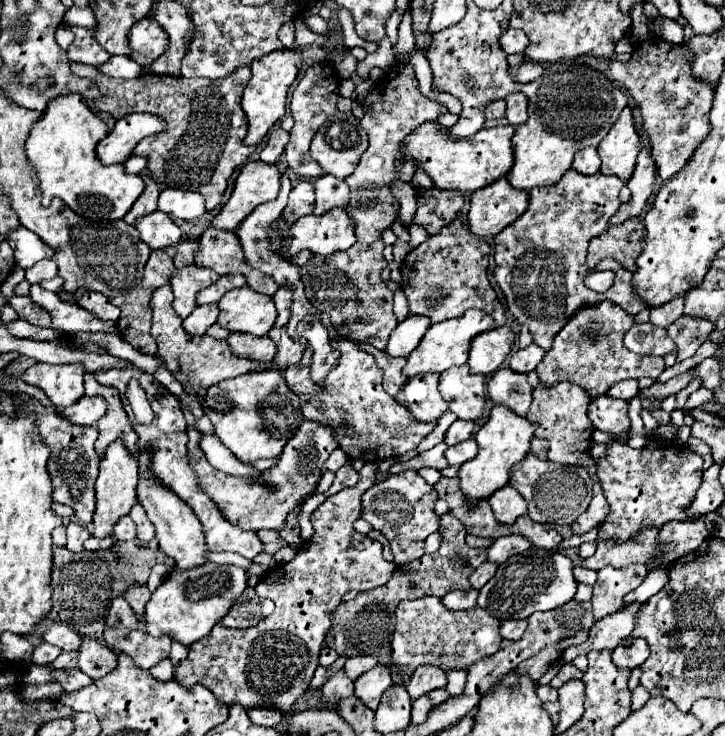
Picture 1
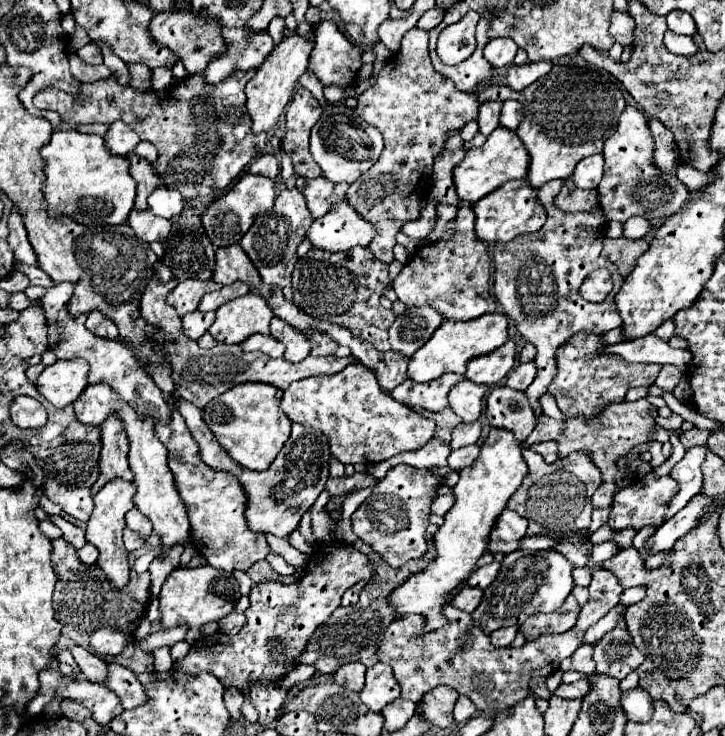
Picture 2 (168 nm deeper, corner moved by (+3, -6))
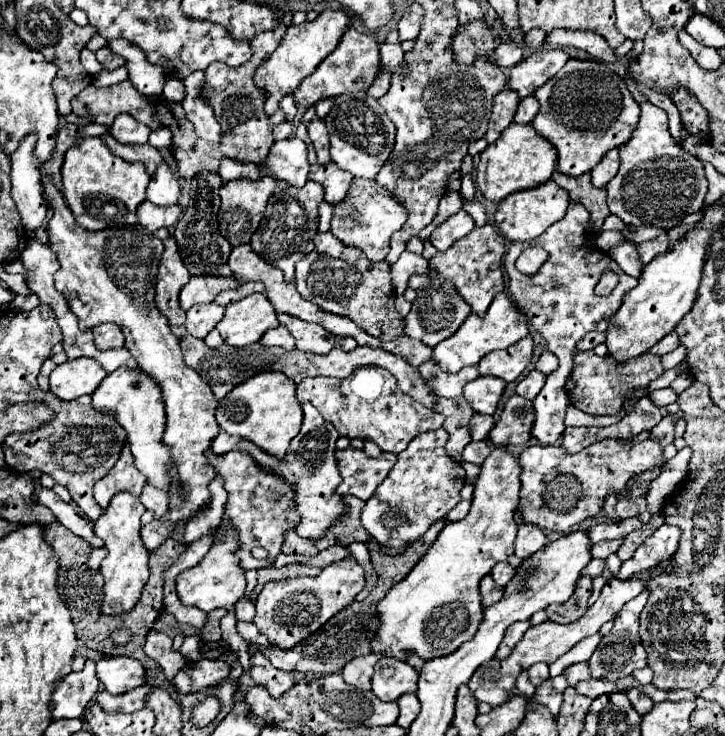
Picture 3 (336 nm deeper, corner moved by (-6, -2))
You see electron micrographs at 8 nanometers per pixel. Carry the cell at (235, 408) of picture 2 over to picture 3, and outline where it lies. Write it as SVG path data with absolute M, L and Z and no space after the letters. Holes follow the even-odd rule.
M261 372L251 376L219 402L217 422L227 434L247 438L267 454L283 458L303 422L303 410L295 398L295 382L281 372Z

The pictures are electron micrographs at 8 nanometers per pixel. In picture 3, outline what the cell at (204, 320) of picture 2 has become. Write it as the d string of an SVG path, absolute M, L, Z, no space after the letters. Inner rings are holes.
M197 304L191 306L187 310L187 318L185 318L185 328L191 336L195 338L205 338L215 326L217 322L223 318L225 308L217 306L217 304Z

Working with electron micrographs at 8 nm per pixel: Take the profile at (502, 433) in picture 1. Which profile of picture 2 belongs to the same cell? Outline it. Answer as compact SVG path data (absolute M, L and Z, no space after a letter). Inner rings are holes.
M492 428L484 444L480 446L480 456L472 466L460 472L460 482L454 486L456 502L450 512L444 516L444 524L434 536L436 542L436 560L432 566L420 574L410 576L400 588L390 594L390 606L396 610L396 616L402 614L422 614L426 616L426 628L436 630L446 624L442 616L442 606L446 596L470 576L476 560L486 552L486 542L498 514L506 508L508 498L516 492L522 478L526 476L526 462L522 458L522 442L514 438L514 432L504 428Z

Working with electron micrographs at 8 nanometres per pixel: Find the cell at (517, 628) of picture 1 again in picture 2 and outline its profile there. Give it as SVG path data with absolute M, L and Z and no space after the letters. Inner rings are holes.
M508 626L508 628L494 630L494 632L490 634L490 638L492 638L492 644L494 644L494 646L510 646L510 644L514 642L516 634L518 634L518 628L516 628L516 626Z

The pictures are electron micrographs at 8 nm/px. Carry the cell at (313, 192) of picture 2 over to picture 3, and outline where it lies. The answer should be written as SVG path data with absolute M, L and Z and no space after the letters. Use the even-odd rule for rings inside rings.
M329 160L327 164L313 164L309 170L309 180L319 182L325 188L325 202L335 206L347 194L353 176L335 166L333 160Z

